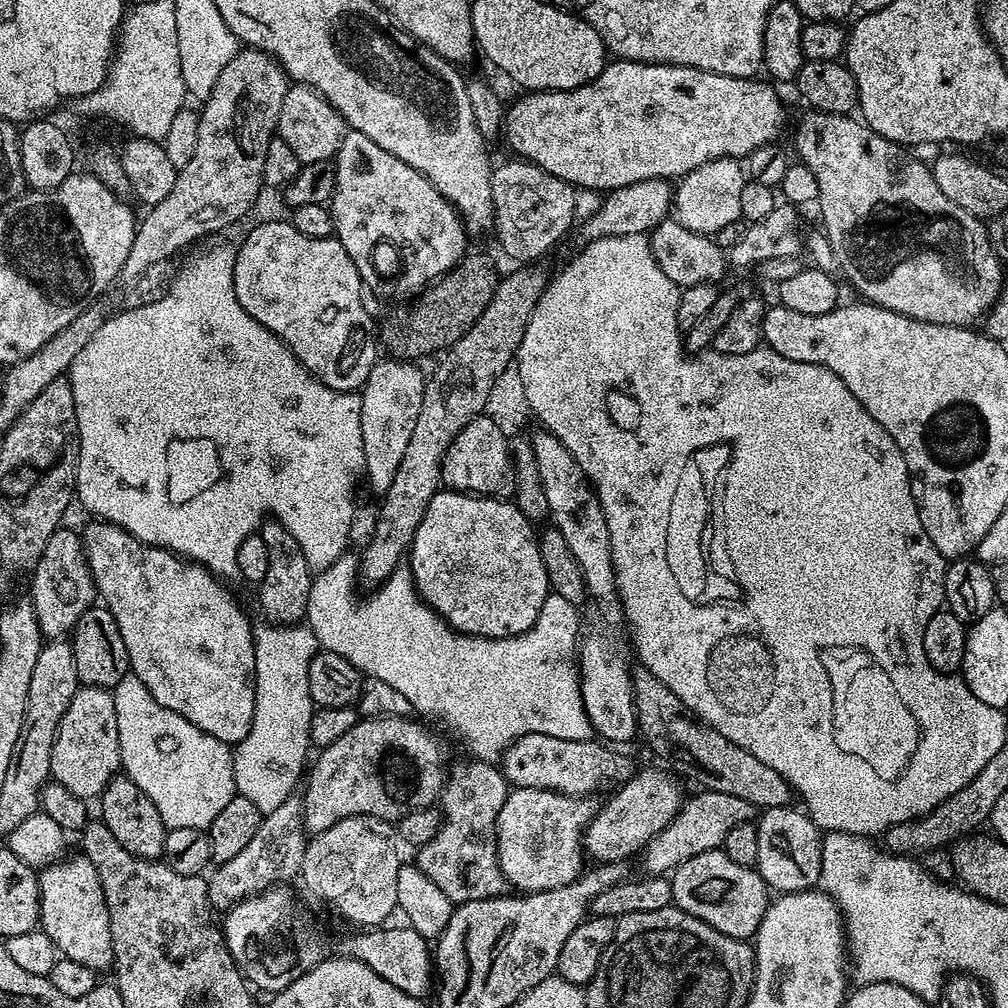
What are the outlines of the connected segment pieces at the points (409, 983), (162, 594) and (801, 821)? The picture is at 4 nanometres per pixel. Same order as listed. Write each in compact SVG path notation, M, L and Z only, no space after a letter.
M376 926L371 930L353 931L356 932L353 936L348 936L341 942L340 948L338 948L339 955L370 966L370 970L374 970L374 974L386 978L386 982L390 982L390 986L398 986L398 990L402 990L402 994L427 997L434 988L434 952L429 941L410 927L388 927Z
M92 522L88 529L83 529L82 539L88 553L88 569L96 583L99 599L114 614L114 622L118 622L118 630L122 634L122 642L126 642L128 651L128 667L131 675L138 677L142 686L154 694L154 702L166 706L166 710L174 710L186 718L186 722L194 722L198 730L218 738L223 744L235 746L250 734L250 722L254 718L255 706L255 638L253 636L254 624L248 621L246 613L240 609L240 604L228 593L228 584L219 576L212 575L203 564L189 562L185 557L178 556L168 548L155 548L152 544L134 538L117 524L107 522Z
M796 806L766 808L759 816L755 821L758 830L758 858L754 867L764 883L780 894L815 889L820 882L824 849L819 826L808 817L807 812Z

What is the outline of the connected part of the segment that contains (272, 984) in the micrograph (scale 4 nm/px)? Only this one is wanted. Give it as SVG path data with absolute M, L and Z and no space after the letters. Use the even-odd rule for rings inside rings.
M277 886L248 897L230 908L223 917L225 920L222 920L224 940L228 943L230 954L240 965L244 979L253 989L261 988L267 994L281 992L290 986L290 982L329 955L327 942L310 925L302 925L302 917L296 916L296 900L290 889L288 886ZM280 924L294 932L289 934L288 944L272 948L272 939L279 934Z

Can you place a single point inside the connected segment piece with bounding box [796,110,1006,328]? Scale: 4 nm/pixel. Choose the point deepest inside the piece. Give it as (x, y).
(899, 240)

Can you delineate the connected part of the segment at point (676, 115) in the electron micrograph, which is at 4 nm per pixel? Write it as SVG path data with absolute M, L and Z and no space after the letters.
M616 58L605 63L602 74L598 74L598 78L594 78L589 84L561 92L529 91L521 100L509 103L504 114L503 139L508 140L509 146L516 151L513 153L519 159L526 160L529 164L537 164L542 170L554 174L554 178L562 178L580 190L593 188L594 191L600 192L599 194L607 194L614 188L630 186L631 183L642 182L643 179L671 181L698 166L706 166L706 162L714 162L718 158L746 158L751 152L758 150L758 146L777 143L781 139L780 131L784 128L784 104L780 101L779 94L771 88L773 85L768 84L763 84L760 78L743 80L677 64L643 64L637 60Z

